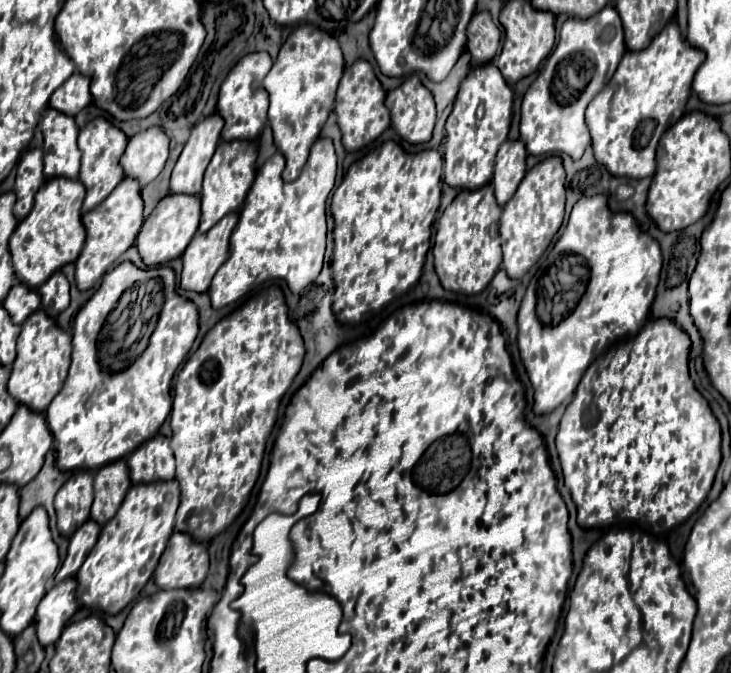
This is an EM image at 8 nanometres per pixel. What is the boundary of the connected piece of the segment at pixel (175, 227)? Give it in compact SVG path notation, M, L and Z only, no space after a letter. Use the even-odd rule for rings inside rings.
M169 193L167 197L163 197L157 203L157 207L153 209L153 213L145 219L141 231L139 231L137 239L135 239L135 245L139 249L139 255L141 255L143 263L153 267L153 265L163 265L163 263L167 263L171 259L181 257L185 247L189 245L189 241L197 233L199 217L201 217L201 201L199 201L197 195Z

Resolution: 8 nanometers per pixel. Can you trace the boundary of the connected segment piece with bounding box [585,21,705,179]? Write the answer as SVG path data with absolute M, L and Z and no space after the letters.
M675 21L665 25L649 47L625 53L609 85L593 97L585 111L595 159L605 165L611 175L643 179L655 173L655 149L659 137L669 129L669 125L681 119L701 61L705 61L705 53L693 49L681 37Z

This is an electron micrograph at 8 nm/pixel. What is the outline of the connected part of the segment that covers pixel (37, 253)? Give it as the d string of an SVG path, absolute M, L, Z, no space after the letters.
M51 177L37 191L31 213L17 225L9 249L13 255L15 275L29 287L43 285L59 267L73 263L85 243L85 227L81 223L81 207L85 199L85 187L79 179Z

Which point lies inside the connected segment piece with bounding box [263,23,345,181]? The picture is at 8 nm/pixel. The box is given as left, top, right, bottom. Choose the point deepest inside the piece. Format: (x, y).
(301, 84)

